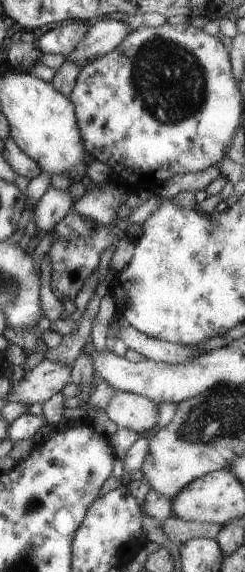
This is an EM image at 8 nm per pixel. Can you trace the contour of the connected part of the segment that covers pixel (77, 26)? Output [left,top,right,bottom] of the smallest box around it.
[35,23,89,55]

